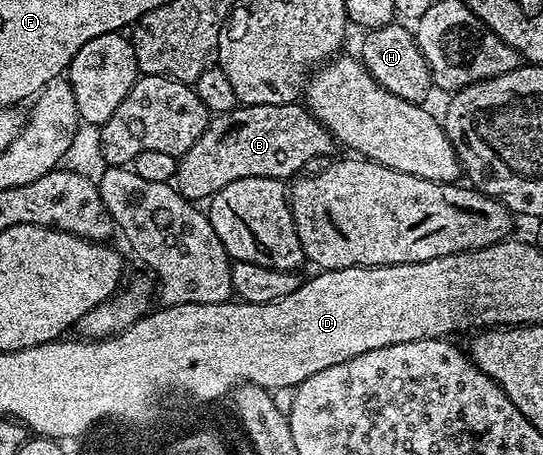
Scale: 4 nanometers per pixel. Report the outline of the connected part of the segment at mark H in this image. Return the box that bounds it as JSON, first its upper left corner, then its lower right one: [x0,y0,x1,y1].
[359,22,434,105]

